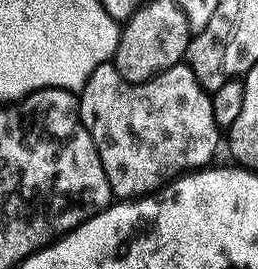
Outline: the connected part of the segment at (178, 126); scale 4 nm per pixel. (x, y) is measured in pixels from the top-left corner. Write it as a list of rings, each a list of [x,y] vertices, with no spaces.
[[[108,63],[97,67],[97,71],[93,71],[93,75],[89,75],[89,79],[83,84],[82,89],[78,90],[77,96],[79,99],[81,123],[85,123],[85,131],[89,131],[89,135],[93,139],[93,147],[97,147],[97,155],[101,159],[101,167],[105,167],[105,179],[109,179],[112,198],[134,199],[136,197],[145,197],[154,194],[156,191],[162,189],[167,182],[175,180],[176,177],[210,166],[212,162],[214,162],[211,160],[214,159],[215,152],[218,151],[219,145],[221,149],[221,130],[217,119],[213,117],[211,94],[201,87],[201,83],[197,81],[197,75],[193,75],[193,71],[186,63],[169,67],[163,73],[158,73],[156,77],[150,77],[148,81],[142,81],[140,85],[134,85],[126,81],[126,79],[119,74],[114,63]]]

